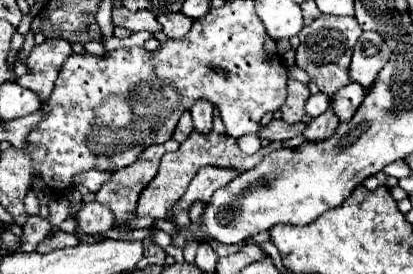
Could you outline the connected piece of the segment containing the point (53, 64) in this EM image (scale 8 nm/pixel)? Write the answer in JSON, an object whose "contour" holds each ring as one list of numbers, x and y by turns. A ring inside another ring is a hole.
{"contour":[[52,38,44,40,42,44,34,46,32,52,26,58,28,74,24,78,18,78,18,84,24,88,30,88,38,94,42,102,46,102,54,90,54,82,58,78,58,72,64,64,64,60,72,54,72,44,64,38]]}

